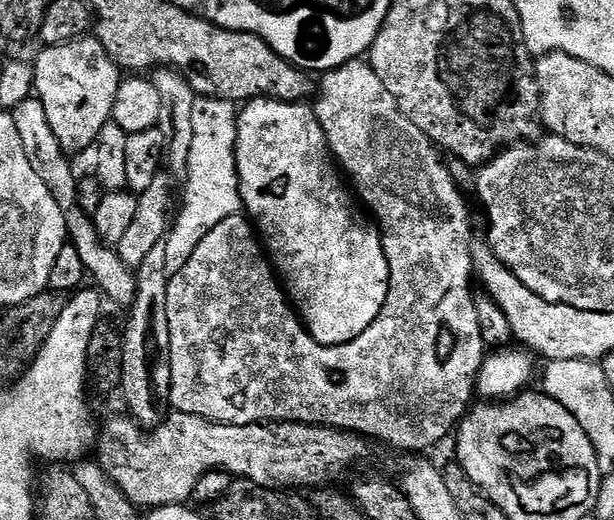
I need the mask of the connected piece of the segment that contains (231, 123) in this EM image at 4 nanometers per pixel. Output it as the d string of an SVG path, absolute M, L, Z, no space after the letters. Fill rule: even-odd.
M198 96L192 106L192 146L187 160L186 189L182 192L182 209L173 217L165 237L166 267L171 273L182 269L192 258L196 246L224 218L243 211L242 195L238 189L238 167L234 158L239 109L229 100Z

